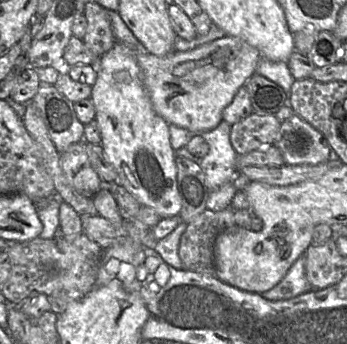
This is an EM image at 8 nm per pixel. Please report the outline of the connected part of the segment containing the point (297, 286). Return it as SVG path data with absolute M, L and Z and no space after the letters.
M305 253L292 264L283 279L261 295L270 301L285 300L312 290L305 274Z

